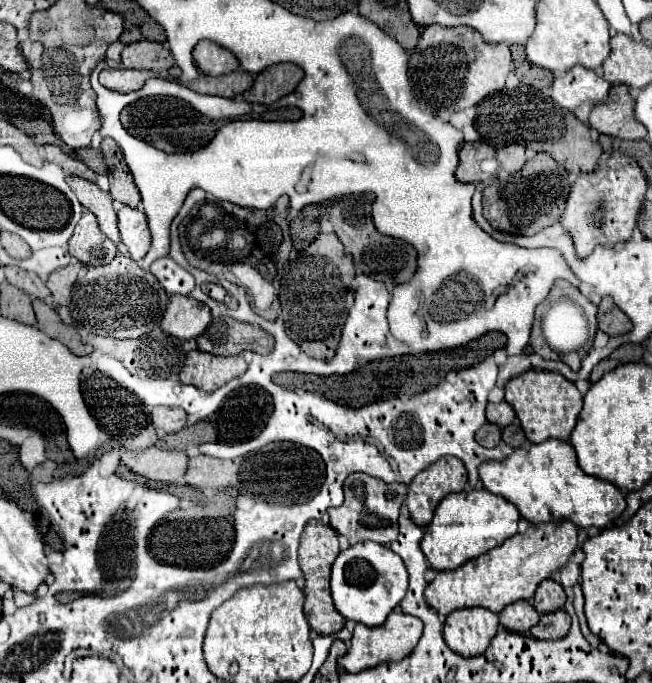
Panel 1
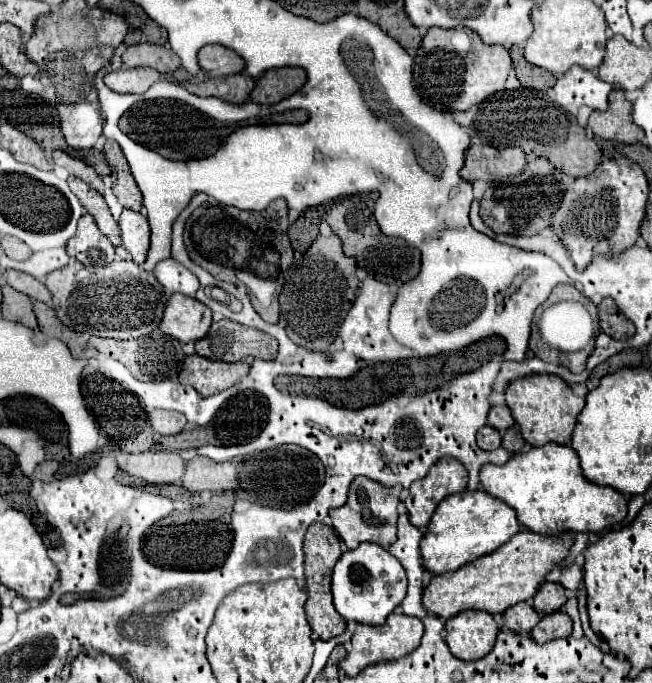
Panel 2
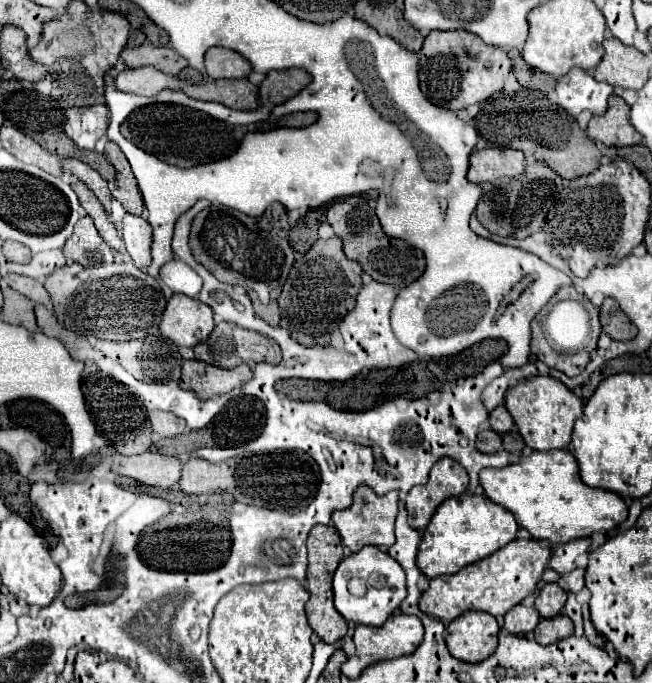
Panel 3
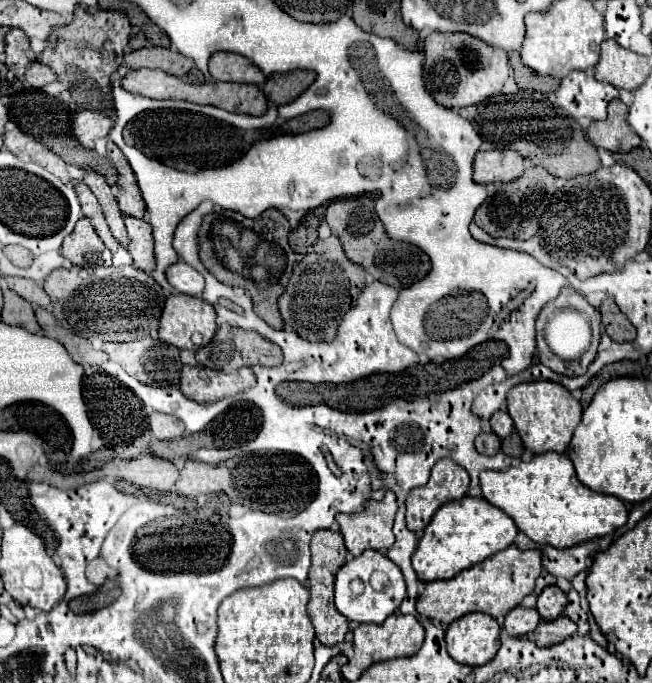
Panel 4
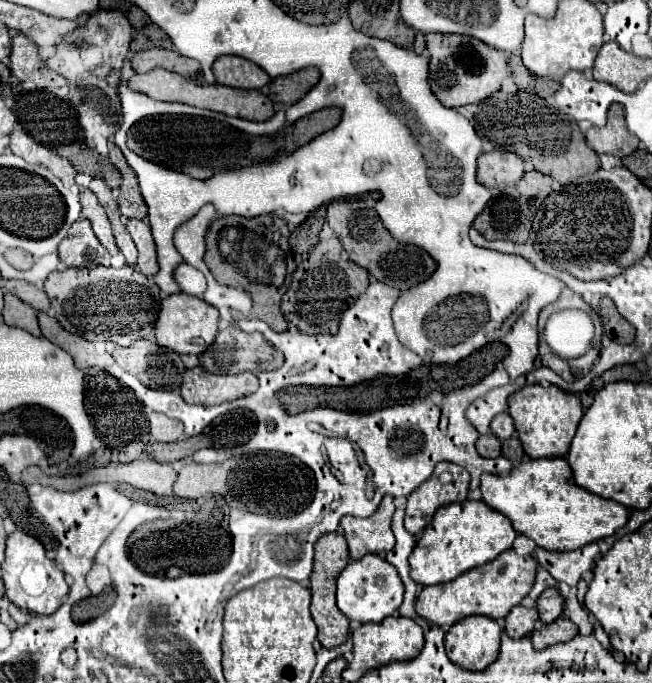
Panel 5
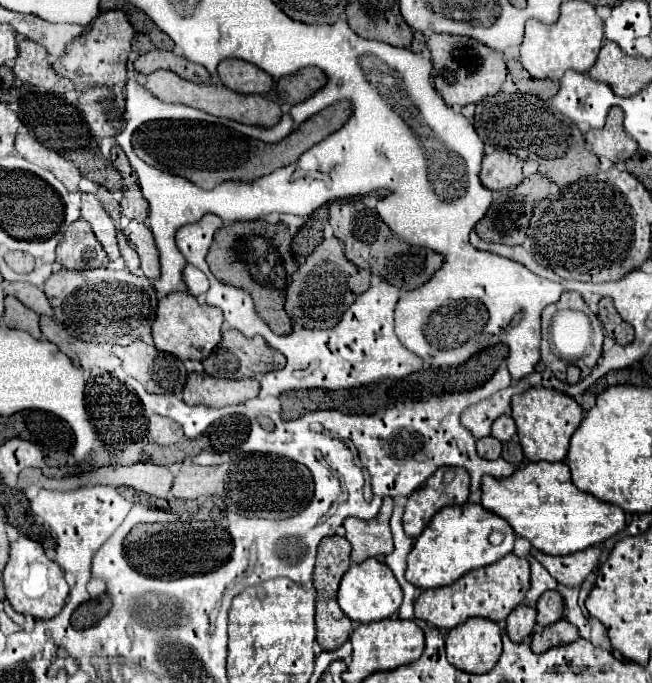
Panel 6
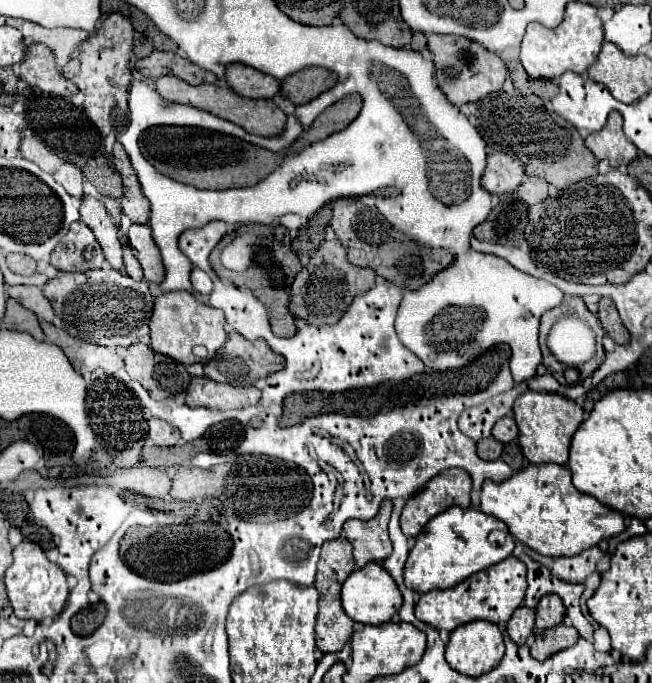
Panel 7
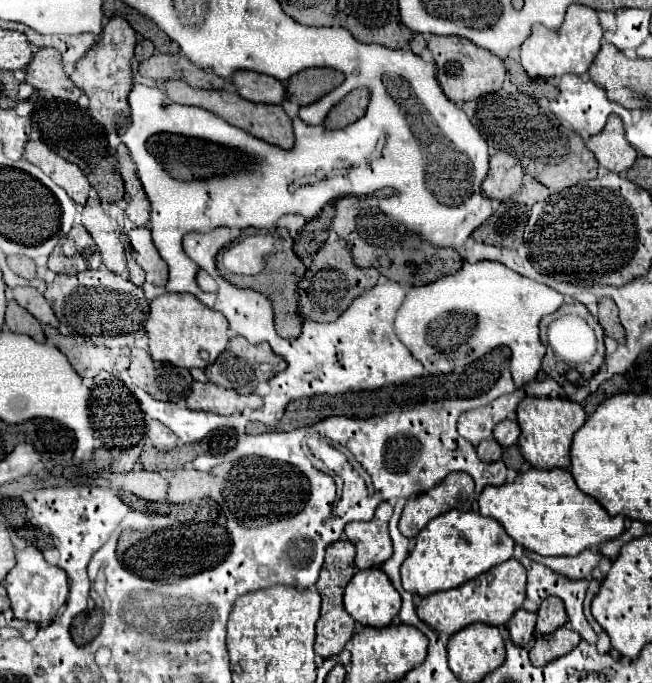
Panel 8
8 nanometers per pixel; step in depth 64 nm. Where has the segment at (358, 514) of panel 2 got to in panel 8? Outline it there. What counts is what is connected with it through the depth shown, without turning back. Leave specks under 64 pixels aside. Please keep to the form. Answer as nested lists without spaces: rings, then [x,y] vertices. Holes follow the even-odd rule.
[[[382,502],[372,520],[346,524],[346,538],[356,546],[356,568],[376,568],[392,556],[392,540],[388,536],[390,516],[392,506]]]

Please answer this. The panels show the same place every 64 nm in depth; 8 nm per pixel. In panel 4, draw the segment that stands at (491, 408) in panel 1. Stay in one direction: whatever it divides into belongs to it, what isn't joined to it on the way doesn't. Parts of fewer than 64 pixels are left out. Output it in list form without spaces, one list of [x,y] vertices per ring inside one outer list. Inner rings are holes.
[[[498,410],[492,418],[490,418],[490,426],[492,426],[492,432],[498,436],[498,438],[506,438],[510,436],[514,424],[512,424],[512,418],[506,410]]]

